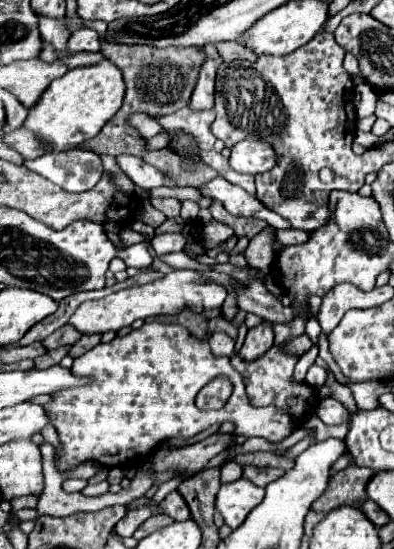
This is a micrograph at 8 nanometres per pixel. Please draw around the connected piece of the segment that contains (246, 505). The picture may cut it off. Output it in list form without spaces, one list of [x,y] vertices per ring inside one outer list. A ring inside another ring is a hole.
[[[238,479],[232,483],[222,483],[216,497],[216,509],[224,517],[224,523],[236,529],[262,499],[262,487],[256,487],[248,479]]]

